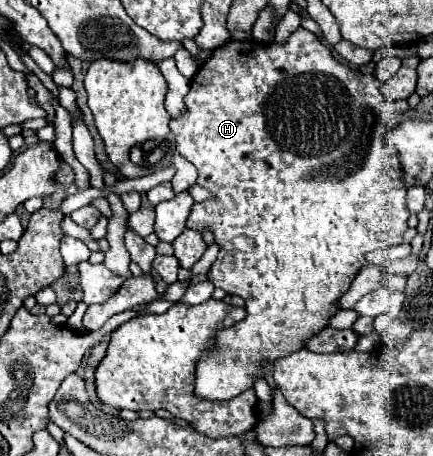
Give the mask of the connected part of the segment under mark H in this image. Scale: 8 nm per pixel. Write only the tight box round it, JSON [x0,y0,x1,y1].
[171,27,409,401]

